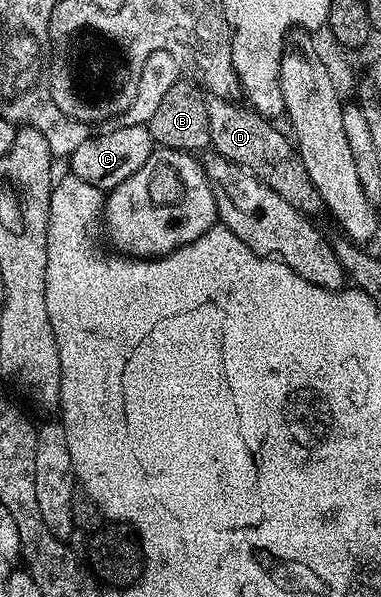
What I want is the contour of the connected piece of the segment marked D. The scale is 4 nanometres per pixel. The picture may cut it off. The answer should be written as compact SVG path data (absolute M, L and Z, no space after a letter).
M207 98L210 149L241 169L248 170L257 181L273 188L273 192L277 192L277 196L285 199L294 210L300 210L308 216L323 214L323 201L317 188L313 188L313 180L309 180L309 172L305 172L305 164L294 141L286 133L283 135L272 119L263 117L250 105L239 104L238 101L225 98Z

